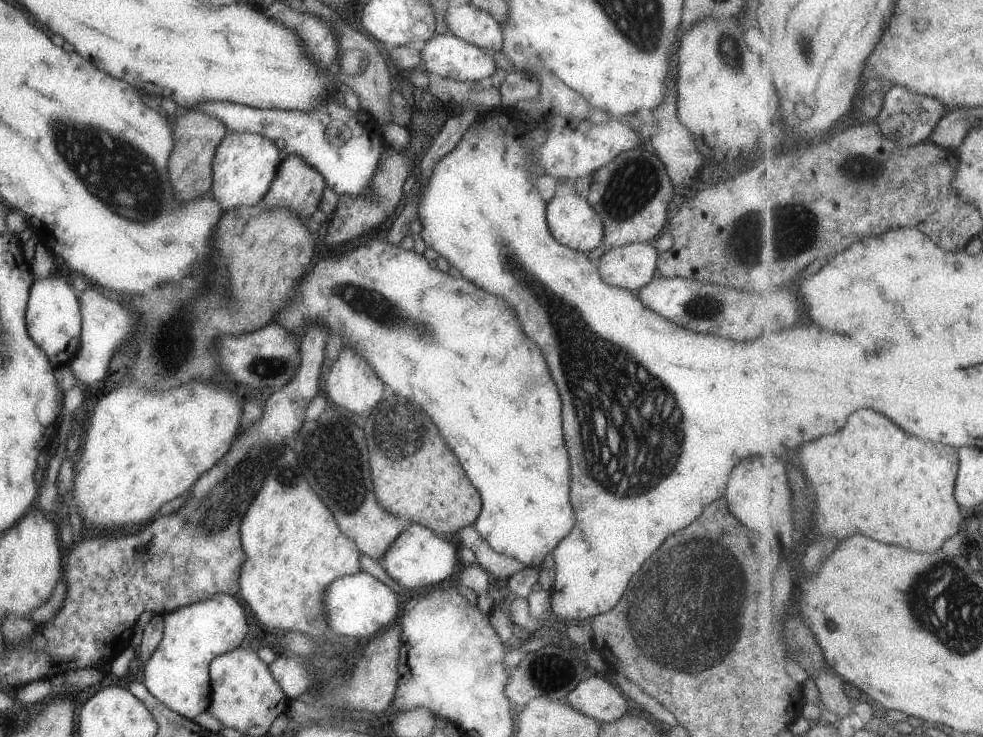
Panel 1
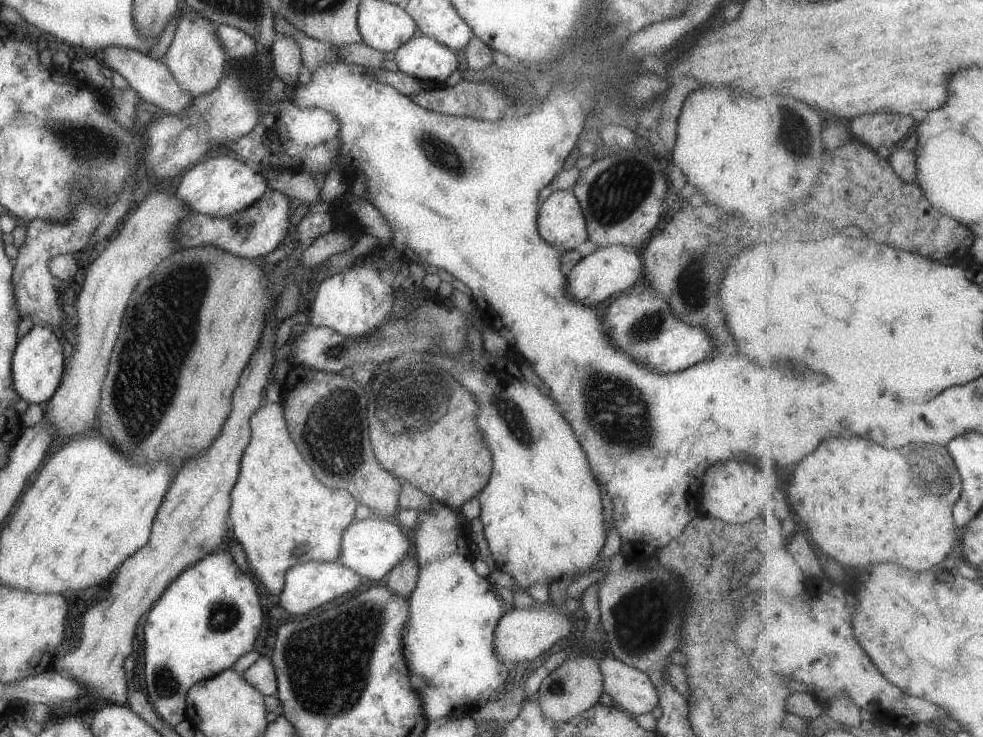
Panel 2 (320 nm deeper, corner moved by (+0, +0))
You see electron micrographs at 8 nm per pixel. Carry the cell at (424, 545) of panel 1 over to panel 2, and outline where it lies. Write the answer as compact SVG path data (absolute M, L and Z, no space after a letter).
M371 514L361 520L351 519L342 530L340 549L335 561L361 578L377 582L391 570L392 566L402 561L402 556L408 552L410 544L407 539L407 535L404 535L395 524Z

